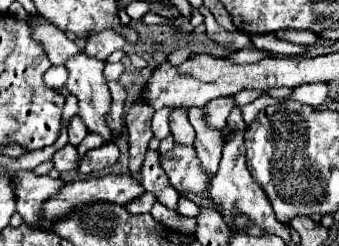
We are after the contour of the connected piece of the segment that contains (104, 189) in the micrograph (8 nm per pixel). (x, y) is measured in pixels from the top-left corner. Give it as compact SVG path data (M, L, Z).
M108 174L100 178L88 178L78 182L68 182L42 206L42 218L46 222L54 222L54 218L62 218L62 214L70 214L74 206L84 206L88 202L114 202L128 204L130 200L142 194L142 186L124 174Z

